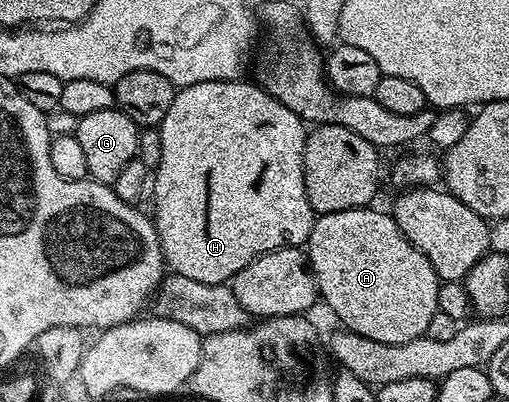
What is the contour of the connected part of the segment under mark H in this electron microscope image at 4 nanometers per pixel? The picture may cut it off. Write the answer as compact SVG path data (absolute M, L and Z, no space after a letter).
M243 80L229 82L205 82L181 87L175 93L172 105L168 108L161 126L157 127L161 141L160 164L152 170L152 194L154 190L154 210L152 217L154 227L160 240L162 256L166 265L174 274L188 276L188 280L200 280L200 284L216 284L221 286L229 283L231 278L240 272L252 260L264 256L273 250L281 250L283 246L305 247L310 240L310 233L314 227L315 213L308 200L308 192L304 188L304 144L308 133L307 123L303 122L292 108L280 104L261 85L253 86Z

